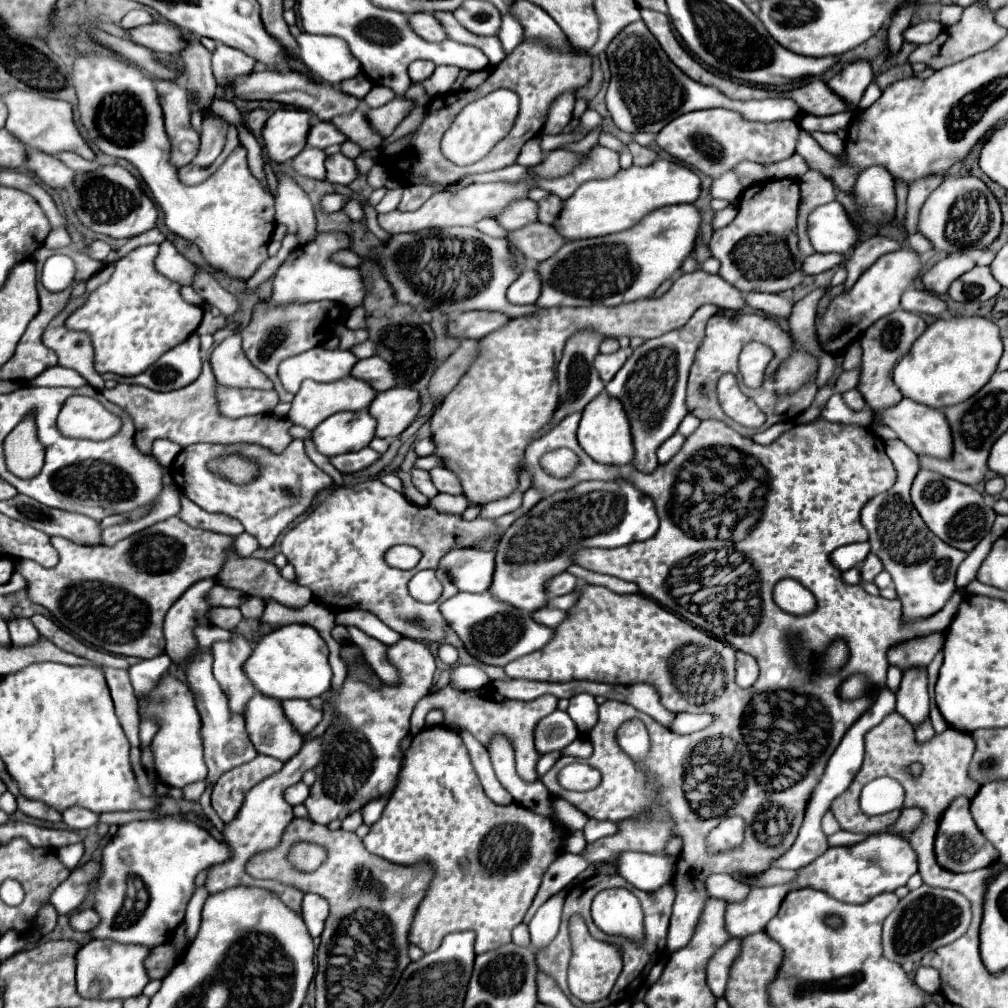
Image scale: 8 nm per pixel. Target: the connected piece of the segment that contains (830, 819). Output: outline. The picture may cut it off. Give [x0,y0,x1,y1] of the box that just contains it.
[822,812,840,836]

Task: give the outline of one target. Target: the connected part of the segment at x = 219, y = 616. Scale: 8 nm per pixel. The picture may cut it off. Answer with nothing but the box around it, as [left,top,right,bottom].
[206,608,242,630]

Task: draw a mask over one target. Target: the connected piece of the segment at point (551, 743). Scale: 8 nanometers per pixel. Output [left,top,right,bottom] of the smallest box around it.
[534,710,578,754]

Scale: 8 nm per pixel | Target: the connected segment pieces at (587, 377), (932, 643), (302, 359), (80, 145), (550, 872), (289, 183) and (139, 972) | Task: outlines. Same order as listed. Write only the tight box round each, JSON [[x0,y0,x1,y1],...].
[[538,332,604,436],[888,632,944,670],[278,346,358,394],[4,90,94,158],[524,852,588,924],[276,174,318,244],[76,940,148,1000]]

